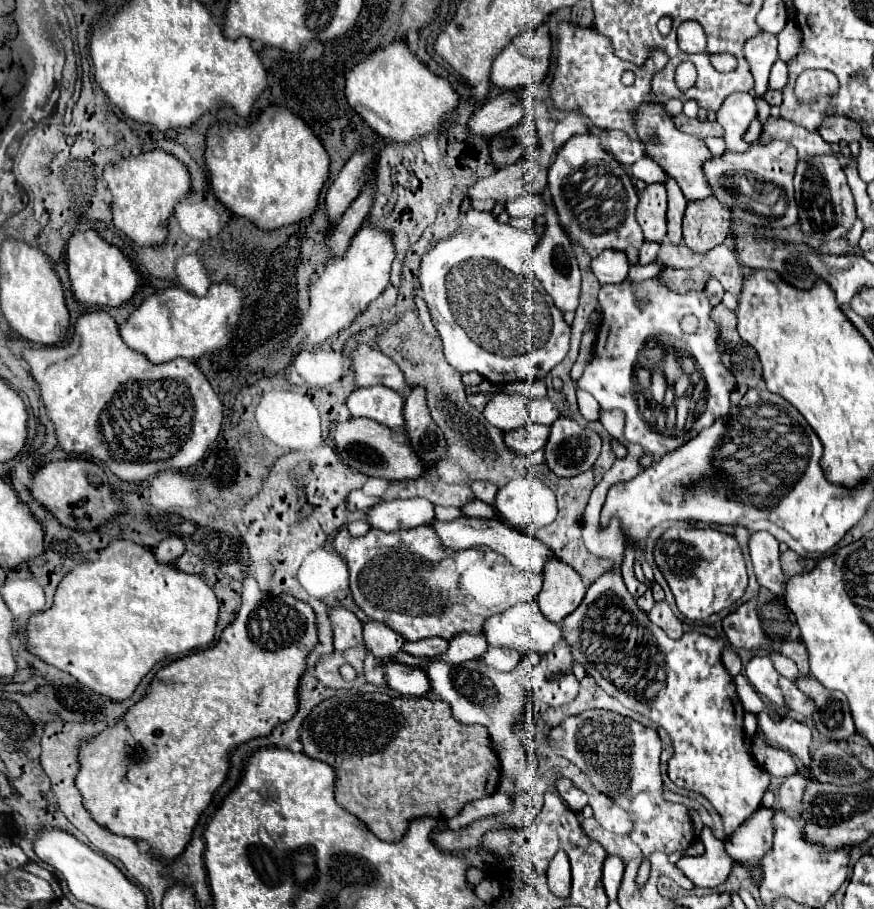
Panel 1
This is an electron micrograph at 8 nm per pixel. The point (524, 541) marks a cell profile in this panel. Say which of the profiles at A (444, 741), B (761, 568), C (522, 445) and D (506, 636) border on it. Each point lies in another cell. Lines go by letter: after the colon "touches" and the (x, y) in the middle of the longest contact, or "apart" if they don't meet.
A: apart
B: apart
C: apart
D: apart

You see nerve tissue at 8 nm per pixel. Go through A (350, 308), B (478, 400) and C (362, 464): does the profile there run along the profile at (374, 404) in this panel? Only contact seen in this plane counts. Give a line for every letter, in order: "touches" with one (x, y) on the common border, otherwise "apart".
A: apart
B: apart
C: touches (378, 422)

